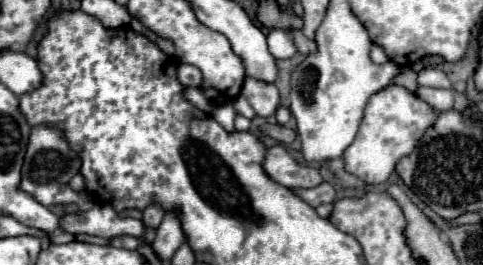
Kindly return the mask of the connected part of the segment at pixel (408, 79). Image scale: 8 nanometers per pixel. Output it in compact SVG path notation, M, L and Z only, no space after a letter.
M408 65L402 67L402 69L406 69L406 73L398 73L398 77L394 77L394 81L390 81L390 85L402 85L408 91L416 91L416 87L418 87L416 71L412 71Z

